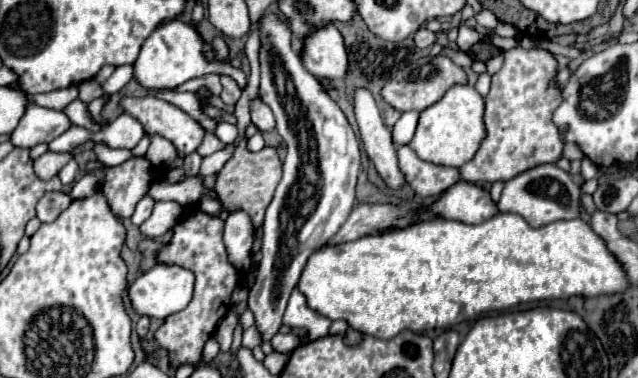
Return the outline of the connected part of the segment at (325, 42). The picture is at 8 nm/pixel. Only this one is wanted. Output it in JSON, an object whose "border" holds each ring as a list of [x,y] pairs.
{"border":[[[324,25],[304,35],[300,59],[316,77],[340,79],[348,71],[348,53],[334,25]]]}

